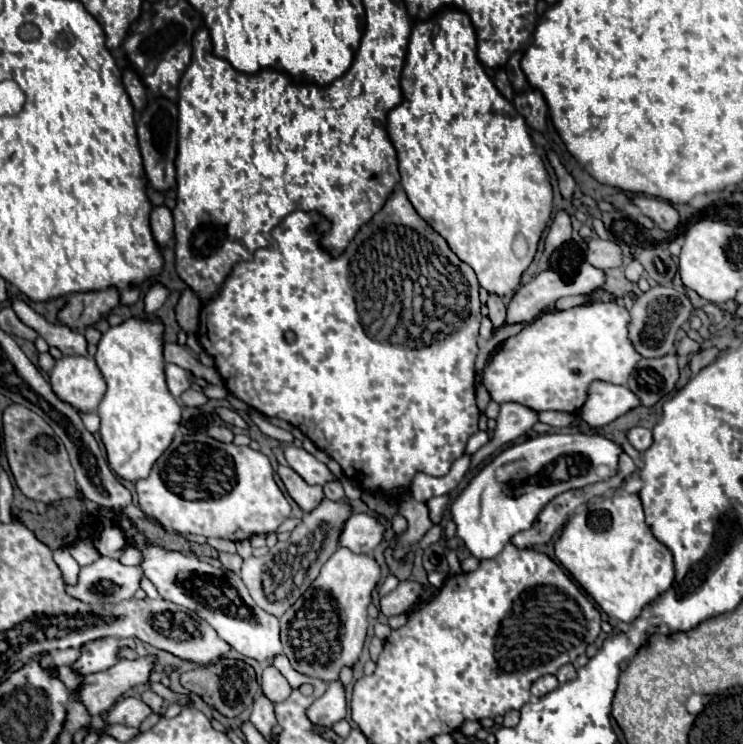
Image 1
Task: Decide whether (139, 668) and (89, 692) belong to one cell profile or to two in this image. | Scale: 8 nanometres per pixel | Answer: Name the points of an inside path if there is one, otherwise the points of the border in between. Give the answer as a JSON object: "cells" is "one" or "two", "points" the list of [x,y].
{"cells":"one","points":[[113,682]]}

